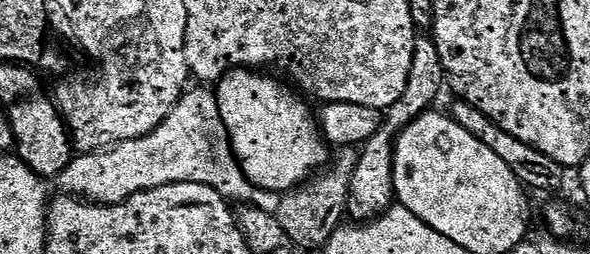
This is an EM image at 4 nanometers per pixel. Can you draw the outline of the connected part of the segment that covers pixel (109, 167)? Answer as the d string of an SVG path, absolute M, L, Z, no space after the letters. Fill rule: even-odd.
M210 88L198 89L202 90L187 89L172 112L168 112L164 121L148 136L92 154L79 153L56 178L62 185L61 193L114 206L140 192L177 182L195 182L212 188L231 203L242 202L238 204L249 204L255 210L277 215L282 195L254 186L244 176L230 139L224 136L217 93Z

